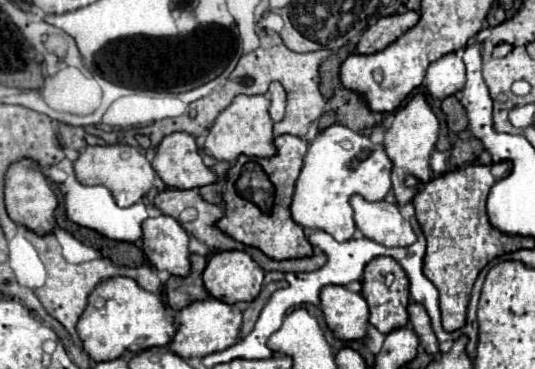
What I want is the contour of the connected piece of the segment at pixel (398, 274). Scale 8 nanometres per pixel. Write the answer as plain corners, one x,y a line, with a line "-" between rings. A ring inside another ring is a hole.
377,257
377,259
371,259
367,265
365,265
365,273
363,273
363,281
361,281
363,289
361,289
361,295
365,297
367,305
369,305
369,323
381,331
383,335
387,335
389,331
393,329
399,329
399,327
405,327
407,325
407,305
409,305
409,281
407,281
407,275
405,271
401,269
401,265
391,259
391,257
-
387,273
393,273
393,283
391,287
385,285
385,275

